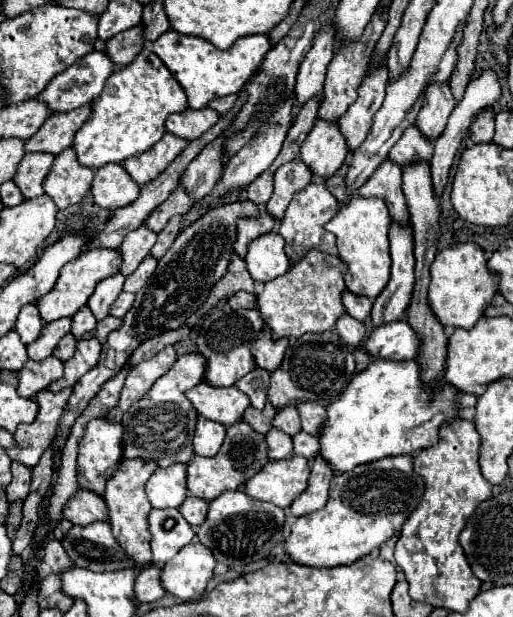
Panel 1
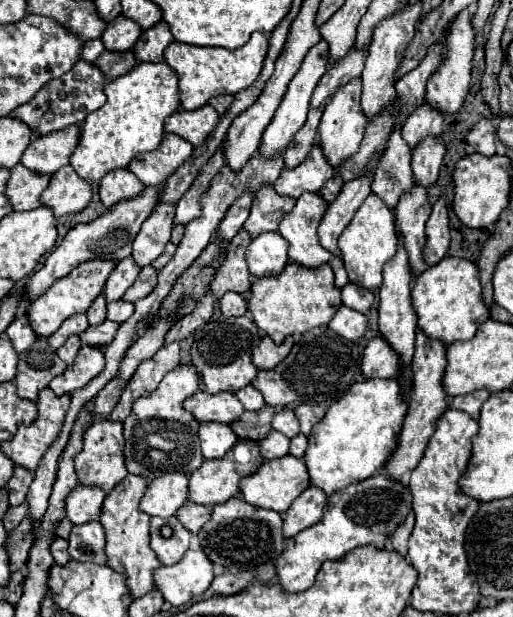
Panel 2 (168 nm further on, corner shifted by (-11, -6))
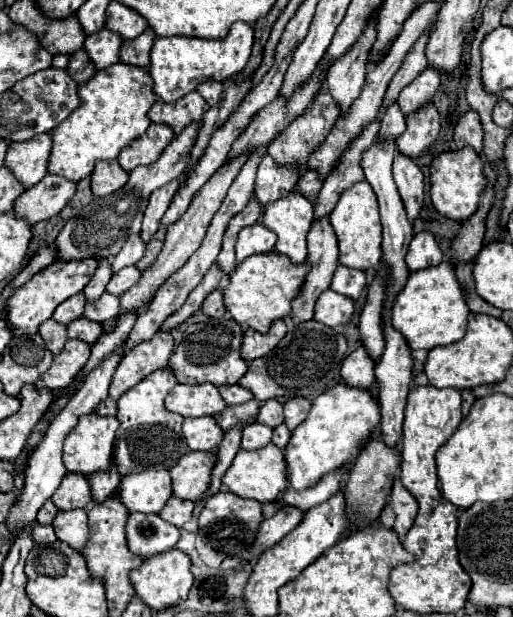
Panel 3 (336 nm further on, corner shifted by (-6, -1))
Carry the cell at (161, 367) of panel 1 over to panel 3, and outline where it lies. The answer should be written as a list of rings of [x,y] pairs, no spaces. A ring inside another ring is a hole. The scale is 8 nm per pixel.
[[[162,330],[158,336],[152,338],[152,342],[142,342],[134,350],[130,350],[130,354],[126,354],[118,364],[112,376],[110,394],[102,404],[98,404],[96,412],[100,416],[116,416],[118,398],[124,392],[128,392],[132,386],[136,386],[140,380],[144,380],[150,372],[158,368],[166,368],[172,350],[174,350],[174,340],[170,332],[162,332]]]

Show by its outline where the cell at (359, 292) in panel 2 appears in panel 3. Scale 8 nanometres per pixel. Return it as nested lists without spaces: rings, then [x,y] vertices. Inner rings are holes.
[[[338,266],[338,270],[334,272],[334,280],[330,284],[330,288],[342,296],[348,296],[352,300],[358,300],[362,290],[366,286],[366,276],[362,270],[350,270],[346,266]]]

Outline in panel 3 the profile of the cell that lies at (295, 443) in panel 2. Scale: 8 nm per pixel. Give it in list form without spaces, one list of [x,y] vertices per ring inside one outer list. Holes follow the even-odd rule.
[[[286,424],[274,428],[274,444],[278,448],[286,448],[286,444],[290,442],[290,436],[292,436],[292,432],[286,428]]]

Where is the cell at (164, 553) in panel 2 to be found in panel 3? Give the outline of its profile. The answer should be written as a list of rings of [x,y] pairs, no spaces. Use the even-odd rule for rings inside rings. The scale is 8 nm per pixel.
[[[130,514],[126,538],[134,554],[150,558],[172,550],[180,538],[180,530],[158,514]],[[146,528],[150,528],[152,534],[146,534]]]

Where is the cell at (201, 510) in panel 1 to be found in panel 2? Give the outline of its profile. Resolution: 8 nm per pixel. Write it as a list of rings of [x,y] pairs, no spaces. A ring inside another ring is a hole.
[[[187,501],[183,507],[179,507],[179,511],[175,513],[175,517],[179,519],[179,523],[191,531],[191,533],[197,533],[207,521],[209,521],[209,515],[211,511],[205,507],[205,505],[195,505],[191,501]]]

